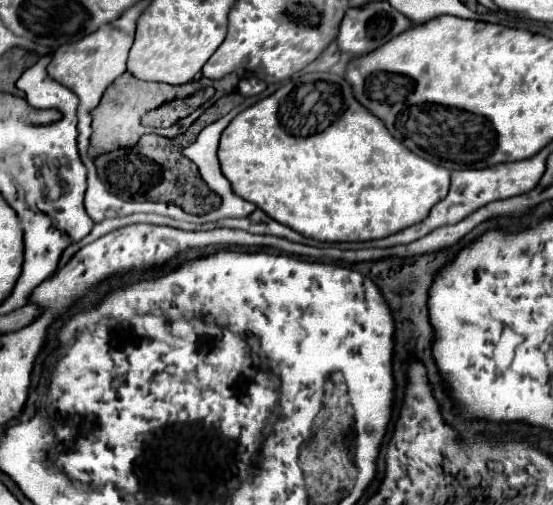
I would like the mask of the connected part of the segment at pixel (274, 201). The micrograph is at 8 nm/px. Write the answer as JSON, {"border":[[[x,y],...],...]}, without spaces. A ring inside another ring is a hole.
{"border":[[[309,73],[309,75],[301,75],[295,77],[291,81],[287,81],[285,85],[281,85],[273,95],[257,101],[253,107],[241,111],[223,131],[221,135],[221,143],[219,143],[219,163],[221,163],[221,171],[223,175],[229,179],[233,191],[255,203],[259,209],[263,209],[271,219],[295,229],[297,233],[311,237],[311,239],[319,239],[319,241],[333,241],[333,243],[341,243],[341,241],[371,241],[371,239],[383,239],[389,237],[393,233],[399,233],[419,221],[423,221],[429,213],[429,209],[441,201],[447,191],[449,191],[449,171],[445,167],[433,165],[429,161],[425,161],[423,157],[415,155],[413,151],[407,151],[407,147],[403,147],[403,143],[399,143],[385,127],[385,123],[371,115],[371,111],[367,111],[353,95],[351,85],[341,77],[341,75],[333,75],[333,73]]]}

